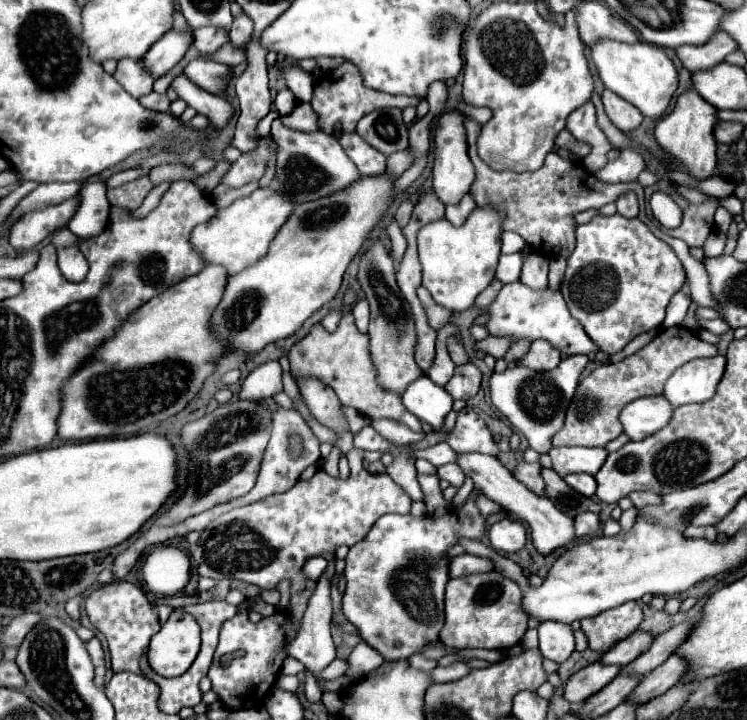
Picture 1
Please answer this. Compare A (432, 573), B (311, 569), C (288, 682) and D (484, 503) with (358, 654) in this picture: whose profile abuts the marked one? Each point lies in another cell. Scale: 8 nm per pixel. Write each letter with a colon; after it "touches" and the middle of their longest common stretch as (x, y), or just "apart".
A: touches (374, 648)
B: apart
C: apart
D: apart

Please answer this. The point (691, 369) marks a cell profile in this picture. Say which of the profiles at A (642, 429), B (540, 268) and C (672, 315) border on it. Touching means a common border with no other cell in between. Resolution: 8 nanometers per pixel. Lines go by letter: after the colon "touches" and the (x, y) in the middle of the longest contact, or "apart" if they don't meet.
A: touches (668, 401)
B: apart
C: apart

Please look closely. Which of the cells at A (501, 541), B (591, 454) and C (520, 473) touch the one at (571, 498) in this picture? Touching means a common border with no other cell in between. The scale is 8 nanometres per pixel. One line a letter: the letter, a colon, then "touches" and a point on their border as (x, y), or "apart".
A: apart
B: touches (557, 473)
C: touches (543, 481)

